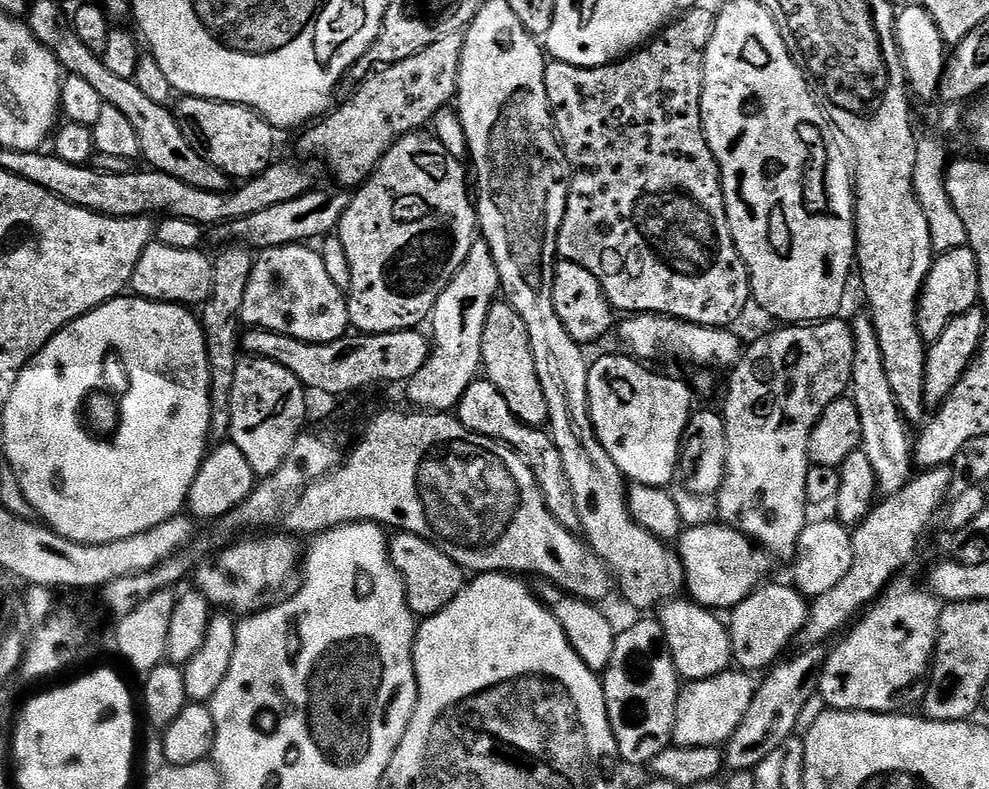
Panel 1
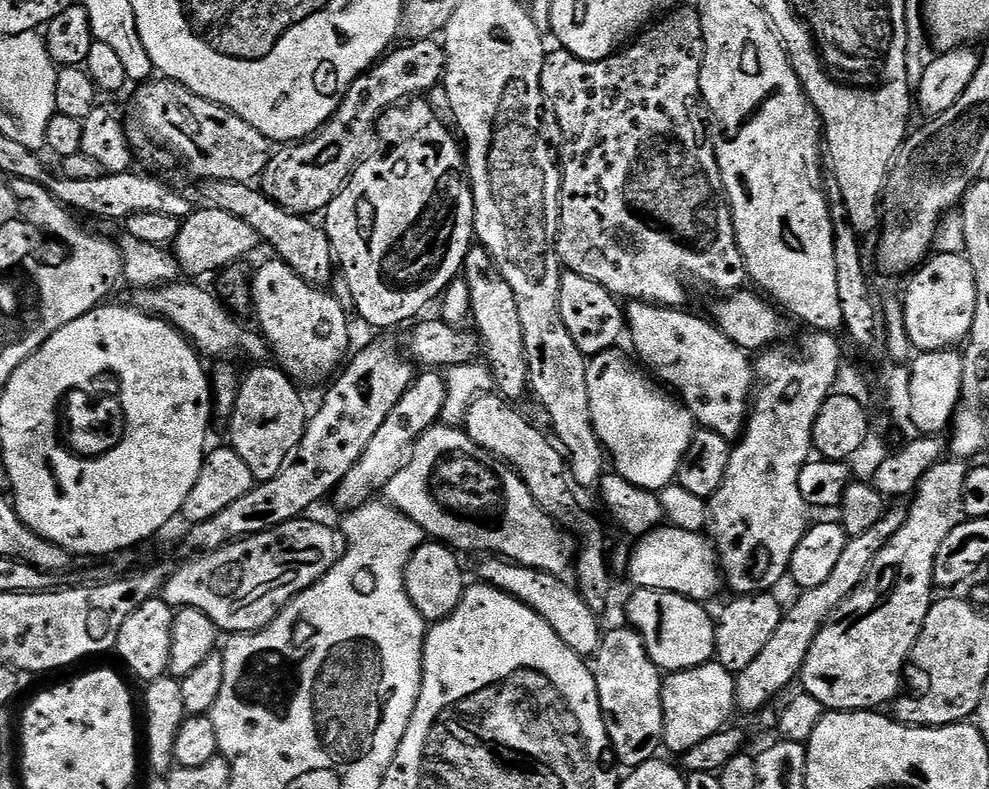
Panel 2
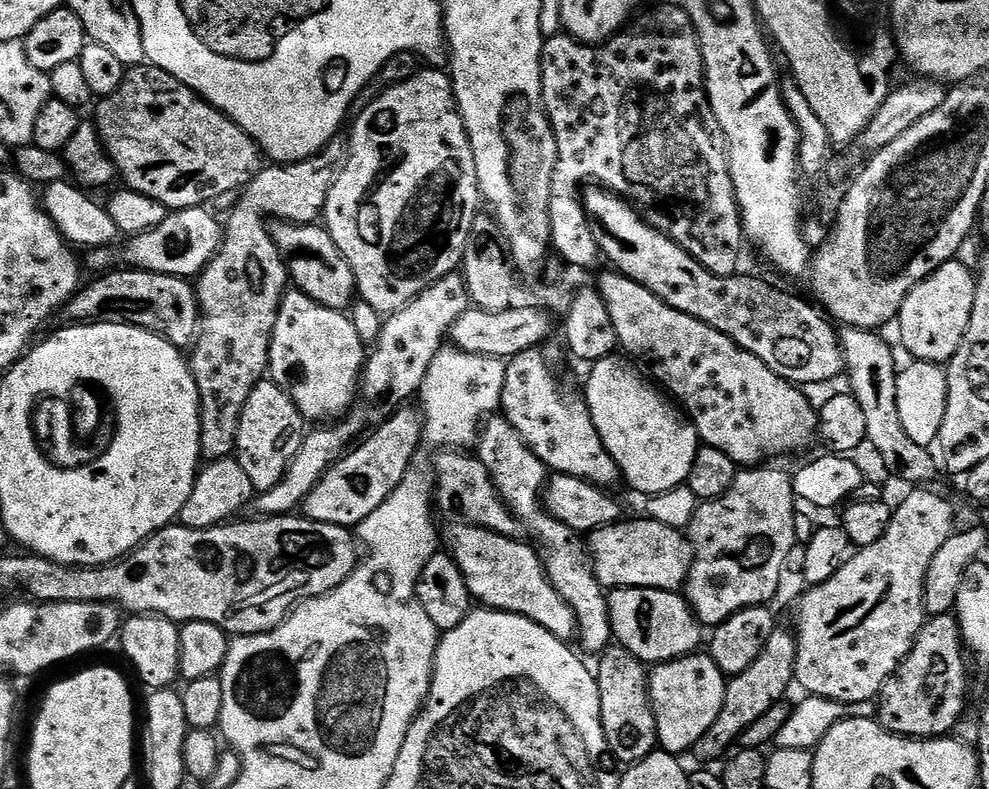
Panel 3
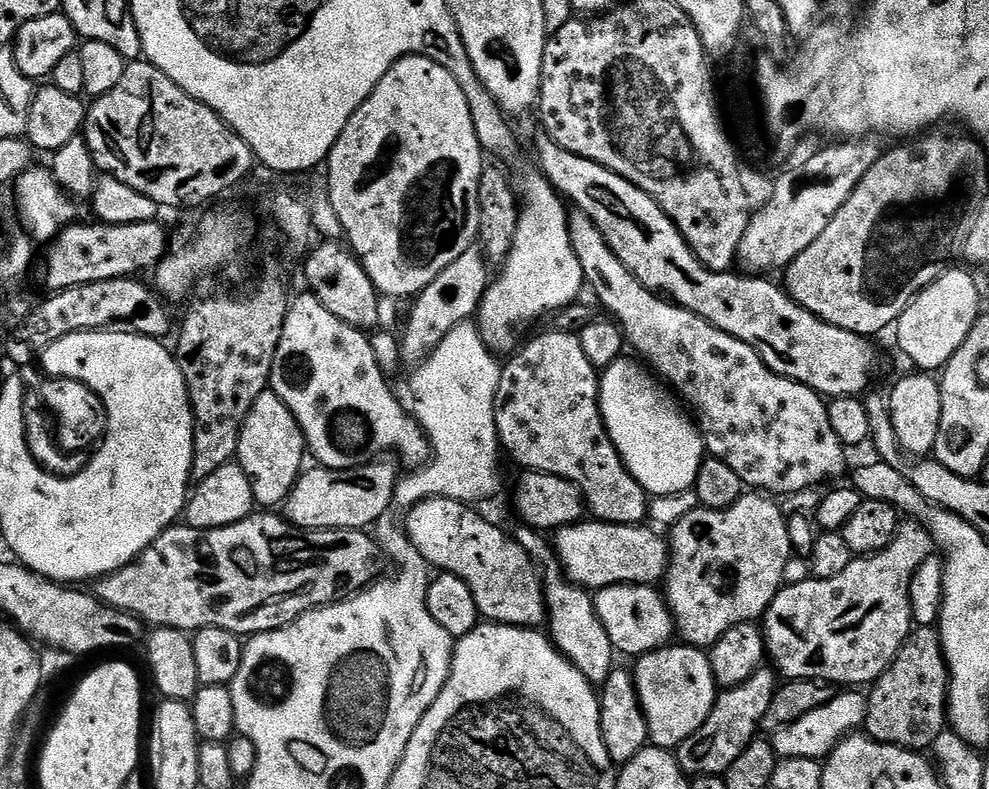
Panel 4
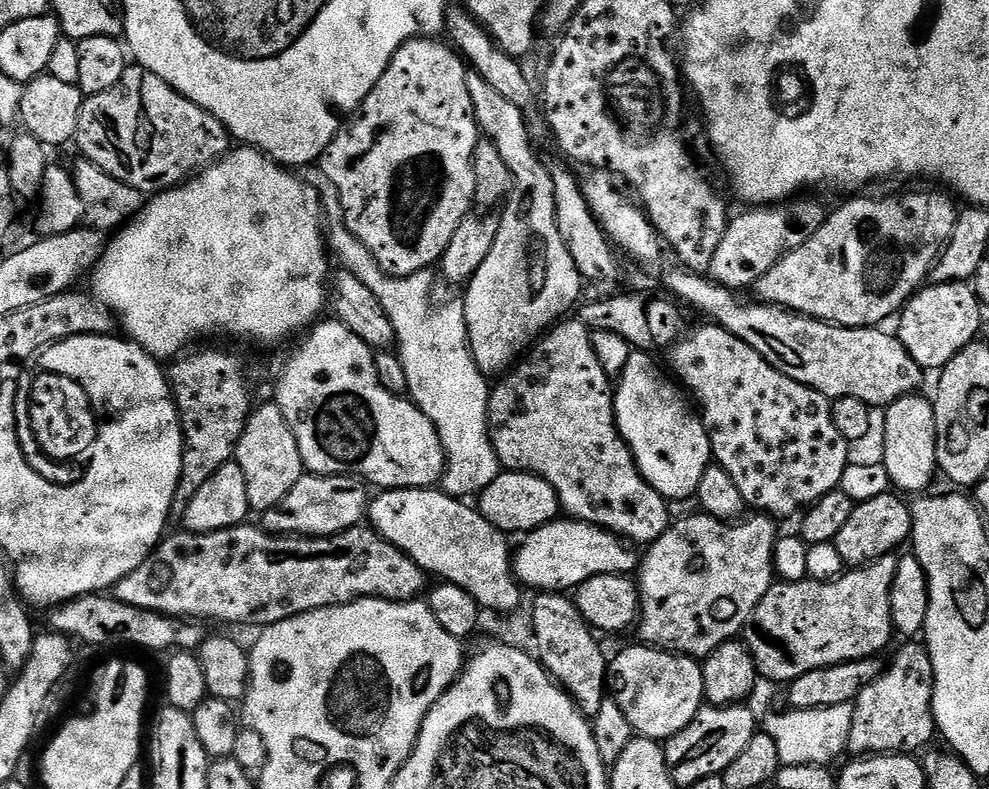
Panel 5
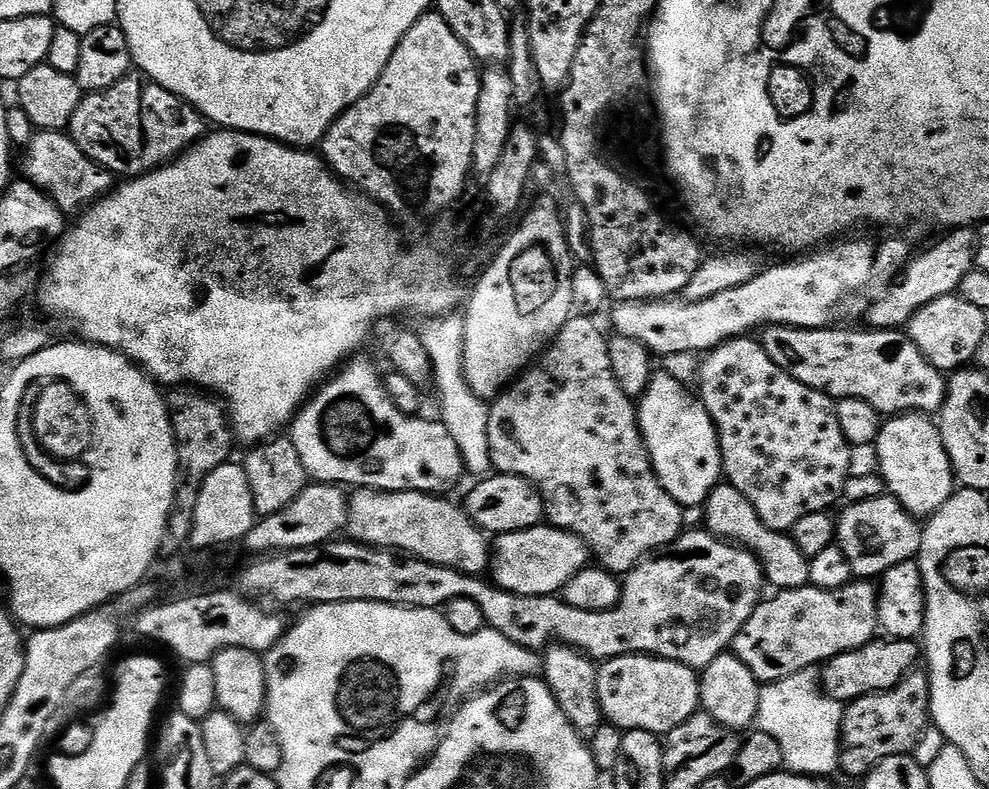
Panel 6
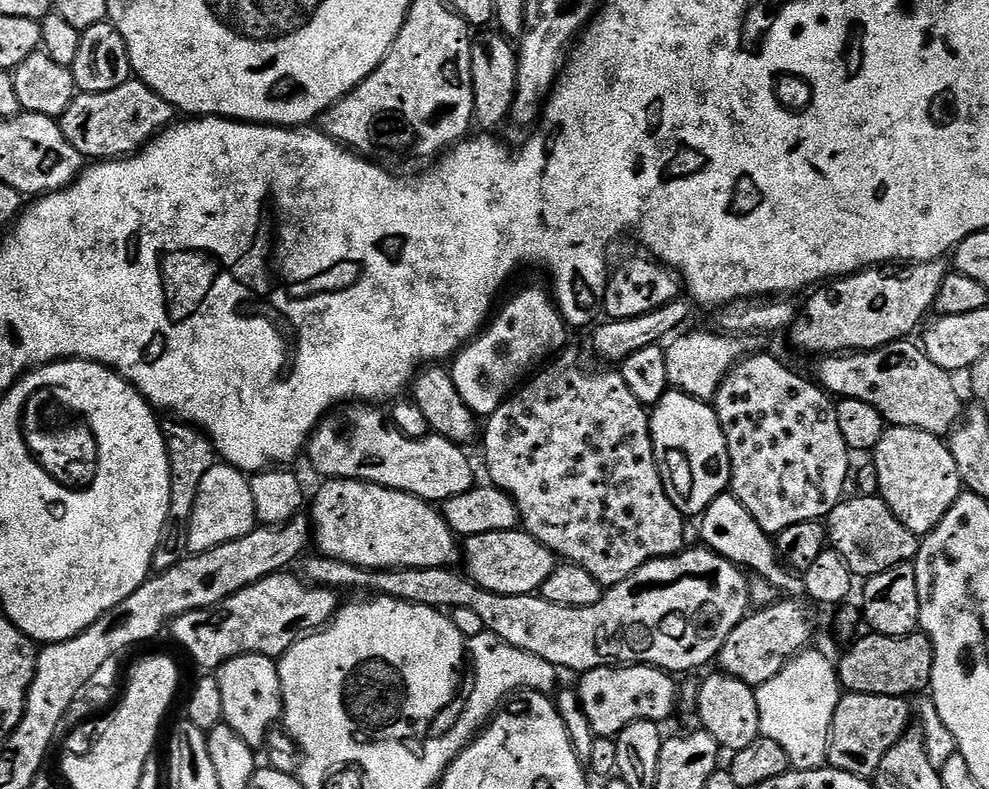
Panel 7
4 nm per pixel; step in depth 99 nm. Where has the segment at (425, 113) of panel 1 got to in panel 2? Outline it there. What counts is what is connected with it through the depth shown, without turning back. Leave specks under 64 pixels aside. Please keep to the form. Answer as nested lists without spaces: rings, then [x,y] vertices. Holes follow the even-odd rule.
[[[439,39],[412,40],[405,48],[393,47],[383,58],[376,61],[368,71],[363,72],[344,95],[344,101],[331,118],[307,140],[293,142],[273,151],[272,160],[266,166],[262,177],[262,191],[279,208],[295,212],[297,216],[311,217],[311,212],[323,213],[333,198],[348,184],[356,165],[364,159],[374,136],[374,129],[383,112],[388,112],[413,98],[423,97],[432,87],[443,81],[448,66],[444,57],[444,45]]]

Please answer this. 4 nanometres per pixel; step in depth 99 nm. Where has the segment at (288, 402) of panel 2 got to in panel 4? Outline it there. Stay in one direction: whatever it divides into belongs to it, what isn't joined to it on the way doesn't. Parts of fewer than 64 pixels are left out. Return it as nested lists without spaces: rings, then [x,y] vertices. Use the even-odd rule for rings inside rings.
[[[264,392],[258,402],[250,406],[250,414],[246,414],[236,451],[236,460],[242,470],[246,470],[246,478],[250,478],[256,504],[261,509],[276,510],[283,505],[305,467],[304,456],[306,460],[304,435],[294,414],[290,414],[286,402],[282,402],[276,392]]]

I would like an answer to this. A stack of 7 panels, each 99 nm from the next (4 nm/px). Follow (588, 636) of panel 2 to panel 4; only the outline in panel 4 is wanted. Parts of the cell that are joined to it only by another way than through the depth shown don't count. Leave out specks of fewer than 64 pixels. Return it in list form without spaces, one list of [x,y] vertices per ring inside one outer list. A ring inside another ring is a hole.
[[[445,496],[422,500],[407,509],[405,516],[408,517],[402,520],[402,527],[418,554],[422,554],[429,566],[440,572],[454,574],[462,578],[466,586],[470,586],[470,594],[474,594],[474,602],[485,621],[512,624],[516,628],[539,629],[547,621],[548,612],[536,564],[530,562],[526,550],[508,532],[504,533],[498,525],[491,524],[486,517],[479,516],[474,509],[467,508],[466,505],[467,503]]]

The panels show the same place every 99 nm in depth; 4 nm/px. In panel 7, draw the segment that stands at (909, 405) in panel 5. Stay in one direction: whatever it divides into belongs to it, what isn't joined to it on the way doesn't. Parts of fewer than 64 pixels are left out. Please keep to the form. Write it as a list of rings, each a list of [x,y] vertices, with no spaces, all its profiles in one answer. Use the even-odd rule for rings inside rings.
[[[885,427],[882,438],[874,450],[876,456],[876,484],[880,499],[890,506],[890,510],[914,535],[921,538],[934,531],[938,522],[946,518],[950,506],[960,497],[962,485],[958,466],[954,463],[954,454],[948,449],[947,443],[941,437],[934,434],[926,434],[926,430],[914,430],[913,428]]]

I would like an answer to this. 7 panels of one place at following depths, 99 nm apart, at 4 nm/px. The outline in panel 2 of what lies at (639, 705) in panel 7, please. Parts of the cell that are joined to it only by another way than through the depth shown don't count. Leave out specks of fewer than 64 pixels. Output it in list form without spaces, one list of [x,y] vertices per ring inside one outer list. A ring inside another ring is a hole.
[[[709,662],[681,672],[669,672],[663,677],[662,714],[664,715],[665,749],[682,754],[698,742],[710,738],[729,723],[736,708],[736,677],[726,666]]]

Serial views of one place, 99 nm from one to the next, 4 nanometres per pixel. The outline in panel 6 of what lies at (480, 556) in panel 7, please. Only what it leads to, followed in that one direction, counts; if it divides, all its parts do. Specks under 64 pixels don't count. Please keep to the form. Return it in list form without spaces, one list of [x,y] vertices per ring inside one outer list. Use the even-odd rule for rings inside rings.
[[[537,526],[517,532],[501,532],[495,537],[490,548],[490,580],[502,592],[527,596],[555,596],[574,574],[586,567],[589,560],[588,548],[572,532],[564,532],[561,528]]]

